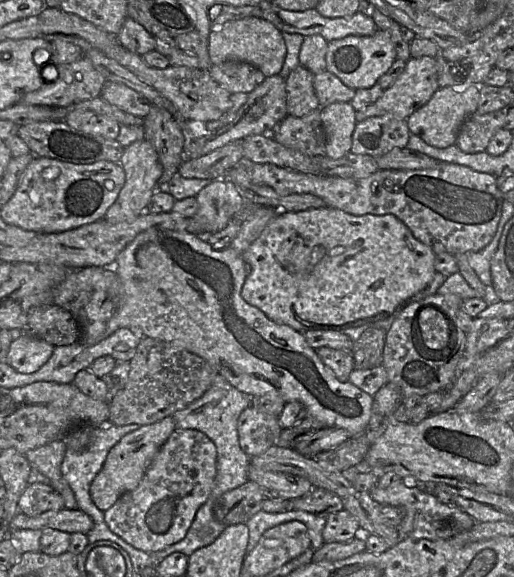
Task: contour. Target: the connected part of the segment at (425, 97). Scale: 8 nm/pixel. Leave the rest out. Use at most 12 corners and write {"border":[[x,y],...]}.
{"border":[[410,58],[361,122],[385,114],[407,120],[439,88],[437,58]]}

